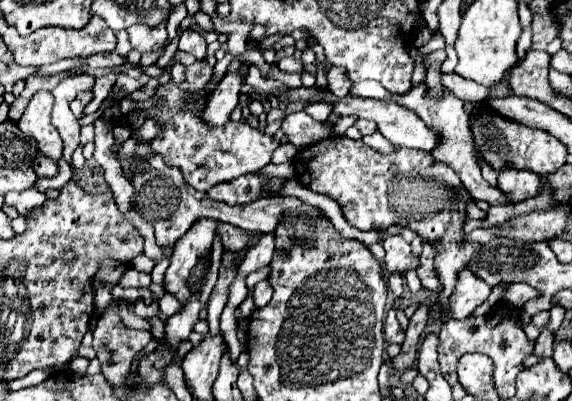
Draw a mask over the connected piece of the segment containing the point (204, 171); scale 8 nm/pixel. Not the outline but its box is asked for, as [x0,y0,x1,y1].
[119,60,281,192]

